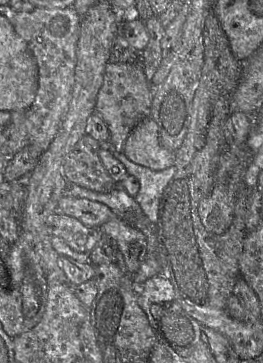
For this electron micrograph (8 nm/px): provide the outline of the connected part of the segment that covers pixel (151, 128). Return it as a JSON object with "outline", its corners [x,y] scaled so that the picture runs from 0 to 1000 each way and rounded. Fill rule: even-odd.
{"outline":[[[574,320],[544,328],[502,355],[468,421],[502,446],[578,468],[624,468],[665,452],[665,416],[612,397],[601,344]]]}

